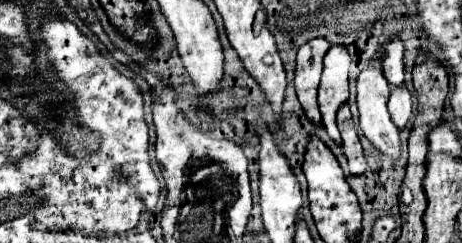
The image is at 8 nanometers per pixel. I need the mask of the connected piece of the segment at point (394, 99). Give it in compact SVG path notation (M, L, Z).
M393 87L391 95L389 95L387 107L389 107L389 113L391 113L393 123L395 123L399 129L403 129L403 127L409 123L409 119L411 119L411 109L413 109L411 105L413 105L413 101L411 101L409 89L407 89L407 87Z

